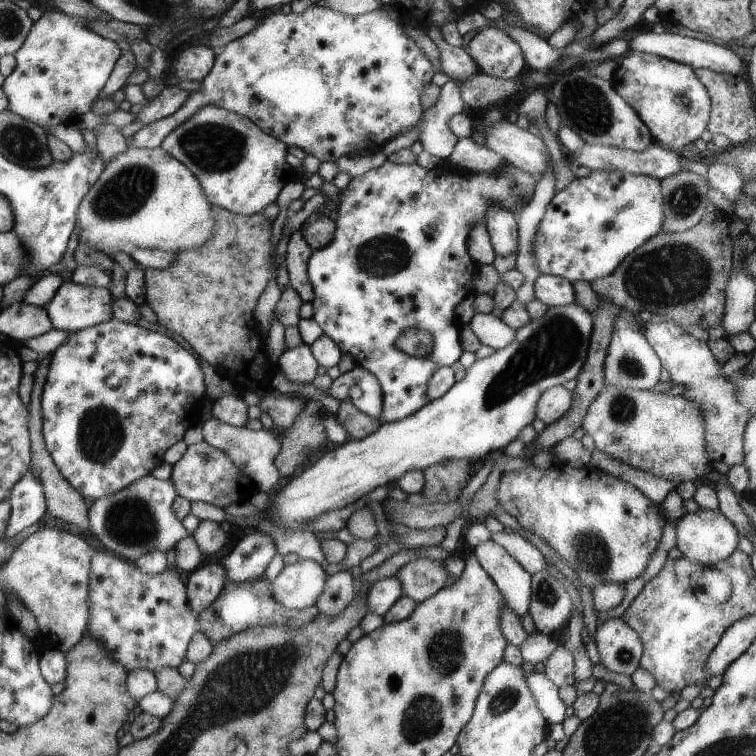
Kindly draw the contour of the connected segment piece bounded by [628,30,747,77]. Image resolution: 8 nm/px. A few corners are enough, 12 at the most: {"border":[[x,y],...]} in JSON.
{"border":[[637,32],[629,52],[692,69],[745,76],[734,48],[671,33]]}

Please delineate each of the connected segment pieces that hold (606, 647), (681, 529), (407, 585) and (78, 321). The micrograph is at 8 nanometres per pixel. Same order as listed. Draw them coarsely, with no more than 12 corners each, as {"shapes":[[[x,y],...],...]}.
{"shapes":[[[621,617],[596,628],[600,664],[631,676],[641,638]],[[718,509],[683,513],[681,556],[704,567],[737,547],[738,529]],[[416,558],[394,576],[418,603],[447,586],[439,560]],[[67,280],[44,309],[72,333],[111,319],[107,287]]]}

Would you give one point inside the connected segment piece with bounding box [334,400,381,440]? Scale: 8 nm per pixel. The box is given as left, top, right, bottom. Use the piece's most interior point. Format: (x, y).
(357, 425)

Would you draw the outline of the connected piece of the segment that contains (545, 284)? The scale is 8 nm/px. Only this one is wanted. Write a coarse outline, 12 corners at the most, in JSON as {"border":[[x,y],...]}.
{"border":[[539,274],[534,298],[548,307],[575,302],[572,283]]}

